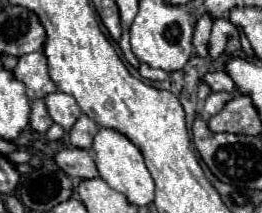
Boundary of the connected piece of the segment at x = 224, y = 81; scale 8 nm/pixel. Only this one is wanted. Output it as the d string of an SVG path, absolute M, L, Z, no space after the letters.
M225 71L205 73L205 75L203 75L203 83L207 83L207 85L211 87L211 93L219 93L219 91L235 93L235 83L231 81L231 77L229 77Z

